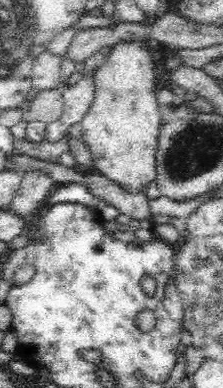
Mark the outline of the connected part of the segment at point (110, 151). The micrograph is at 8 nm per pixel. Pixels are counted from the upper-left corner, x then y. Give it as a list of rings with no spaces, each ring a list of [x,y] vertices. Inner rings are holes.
[[[120,41],[93,68],[94,99],[80,121],[81,140],[92,153],[93,166],[128,193],[142,192],[157,175],[156,150],[163,107],[156,98],[156,70],[145,41]]]

